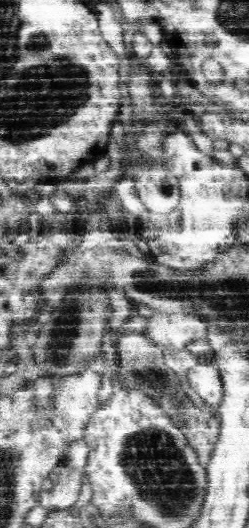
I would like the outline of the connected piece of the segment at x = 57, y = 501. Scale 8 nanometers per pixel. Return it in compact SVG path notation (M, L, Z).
M60 469L57 483L49 487L51 497L43 497L39 505L47 507L50 511L71 508L79 498L82 483L80 481L80 470Z

